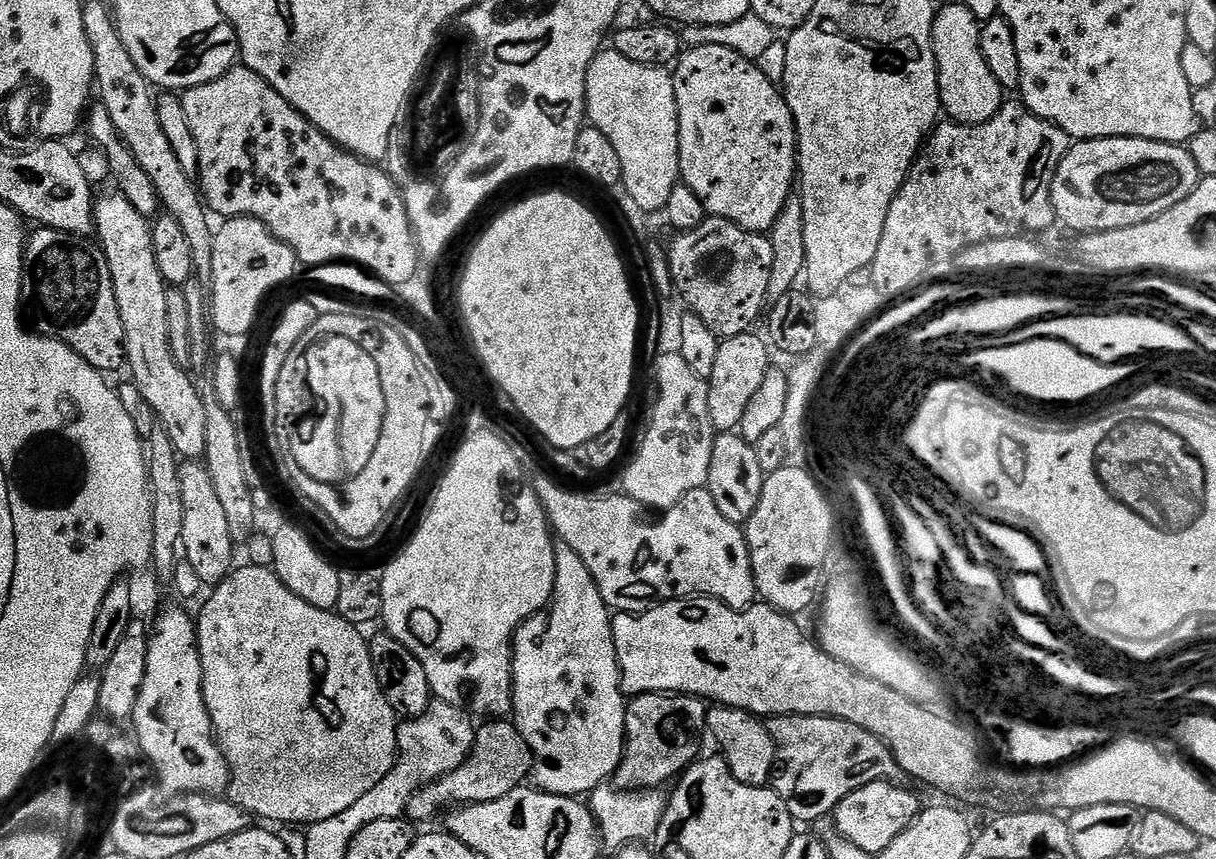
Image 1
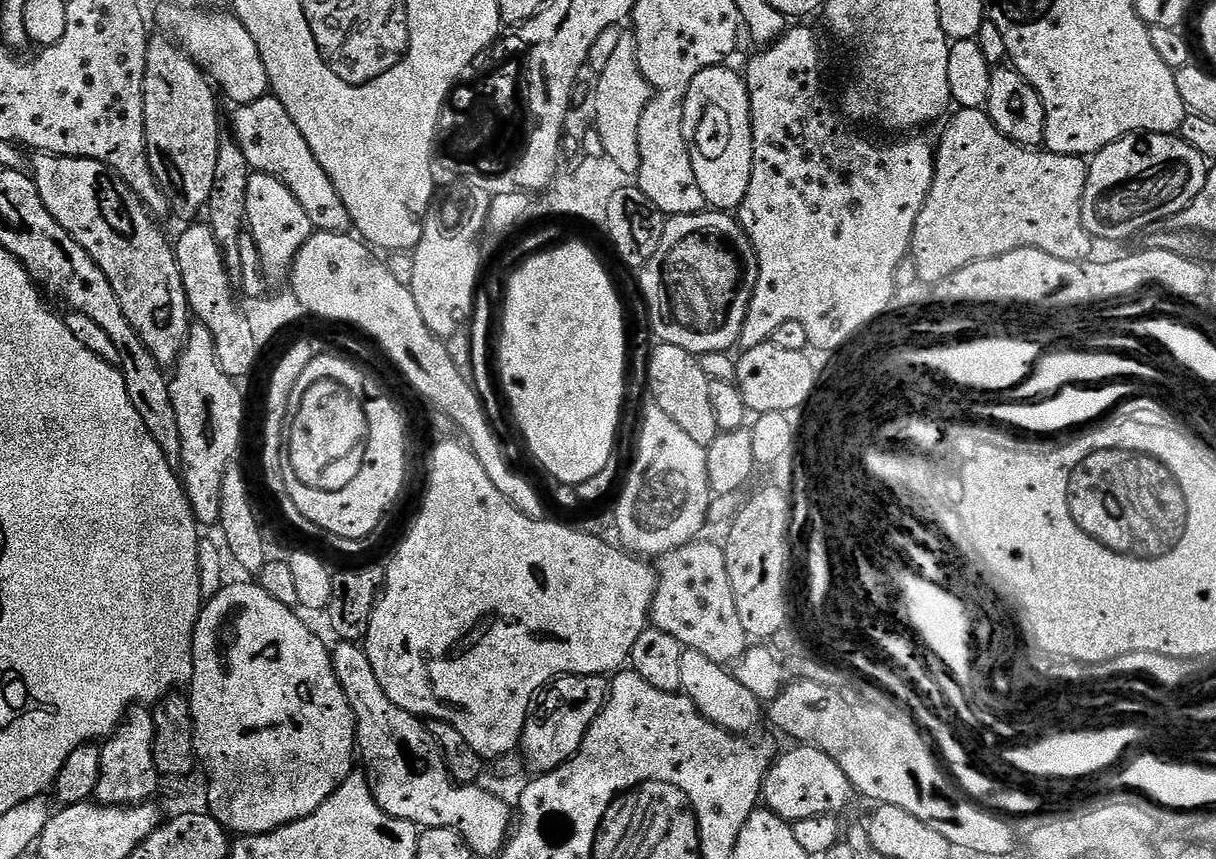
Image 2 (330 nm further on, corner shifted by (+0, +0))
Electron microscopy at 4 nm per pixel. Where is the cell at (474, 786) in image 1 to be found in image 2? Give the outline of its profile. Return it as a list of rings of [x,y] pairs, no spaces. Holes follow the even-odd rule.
[[[557,676],[535,697],[535,711],[540,711],[544,720],[532,718],[524,725],[518,745],[523,759],[540,774],[553,772],[566,763],[582,746],[594,718],[604,709],[609,687],[609,681],[603,676]]]

